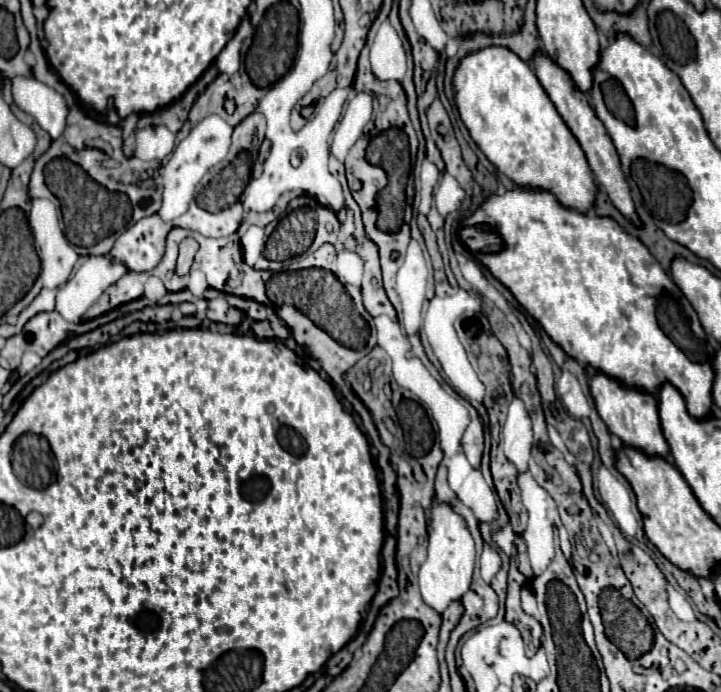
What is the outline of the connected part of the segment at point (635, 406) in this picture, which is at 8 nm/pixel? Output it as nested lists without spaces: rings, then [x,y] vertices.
[[[596,374],[590,380],[590,390],[600,418],[606,422],[608,430],[624,442],[624,446],[636,448],[648,456],[666,458],[670,454],[666,438],[662,438],[662,430],[658,430],[658,400],[652,394],[640,392],[636,388],[626,388],[624,384],[604,374]]]

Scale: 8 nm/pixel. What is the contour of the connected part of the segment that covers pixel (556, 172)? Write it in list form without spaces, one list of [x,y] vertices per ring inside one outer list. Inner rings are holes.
[[[484,48],[462,58],[456,74],[456,106],[472,140],[516,186],[552,192],[572,210],[594,208],[596,180],[588,160],[568,130],[532,66],[508,48]]]

